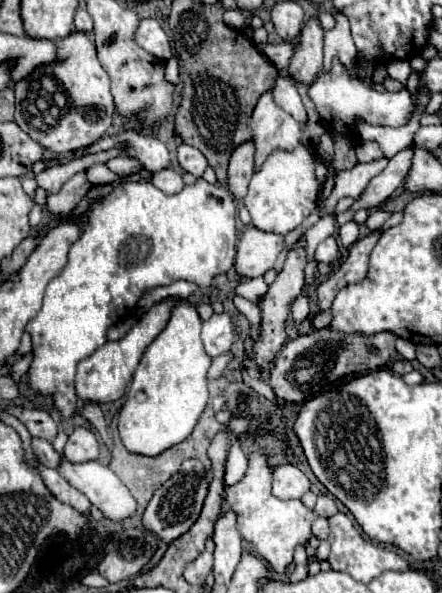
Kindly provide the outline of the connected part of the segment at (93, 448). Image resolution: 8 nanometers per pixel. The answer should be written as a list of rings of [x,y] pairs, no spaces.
[[[76,428],[64,446],[64,458],[72,464],[96,460],[98,454],[100,454],[100,444],[94,432],[90,432],[88,428]]]

